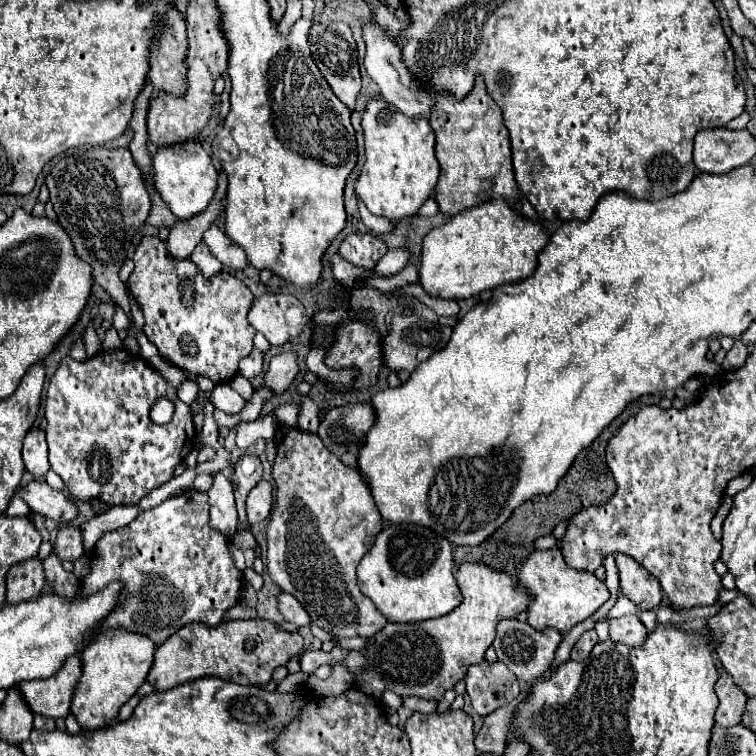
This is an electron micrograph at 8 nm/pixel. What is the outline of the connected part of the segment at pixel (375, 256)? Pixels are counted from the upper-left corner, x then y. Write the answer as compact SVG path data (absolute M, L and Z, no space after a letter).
M352 234L340 244L340 256L362 268L374 268L386 252L386 244L370 234Z

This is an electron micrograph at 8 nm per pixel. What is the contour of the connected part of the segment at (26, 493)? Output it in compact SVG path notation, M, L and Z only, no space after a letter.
M34 480L28 486L20 488L18 496L30 506L32 514L56 520L58 524L68 524L76 518L74 502L64 492L52 490L46 482Z

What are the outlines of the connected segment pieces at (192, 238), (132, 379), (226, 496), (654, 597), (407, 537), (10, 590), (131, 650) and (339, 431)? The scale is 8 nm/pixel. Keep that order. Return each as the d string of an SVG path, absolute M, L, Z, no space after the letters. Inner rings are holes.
M220 172L218 176L218 188L216 188L216 196L212 200L212 204L198 216L184 220L180 224L176 224L170 230L170 238L168 238L168 252L172 258L190 258L192 250L202 242L202 234L208 230L208 226L220 216L222 206L220 200L226 198L226 188L228 188L228 180L226 180L226 172Z
M124 348L112 352L102 350L84 362L76 362L66 356L50 378L46 394L46 420L50 468L64 480L68 496L82 502L98 498L108 506L138 504L148 492L166 484L174 476L176 466L196 444L196 430L192 424L190 408L178 400L176 390L164 382L158 372L154 372L138 354L130 354ZM160 398L174 402L174 416L168 424L162 426L150 420L150 410Z
M214 476L214 484L208 490L210 504L210 526L218 532L224 532L230 538L236 532L238 512L234 504L234 488L226 476Z
M616 554L620 592L640 610L656 610L662 604L662 586L642 564L626 554Z
M390 524L376 536L372 550L358 564L358 586L362 594L368 596L374 602L374 606L386 616L388 622L402 622L402 624L422 622L422 620L446 616L460 604L462 594L458 592L456 580L452 576L452 568L454 568L452 546L446 538L422 526Z
M32 558L12 566L6 576L6 604L14 606L38 598L38 594L44 590L44 584L42 560Z
M104 630L84 646L82 658L82 678L78 680L72 696L70 714L76 718L82 730L98 730L112 724L118 718L120 706L134 696L134 692L144 682L154 656L156 644L146 636L126 632L126 630Z
M348 404L332 408L320 428L318 436L344 464L356 466L358 450L364 444L364 436L374 424L374 410L370 404Z

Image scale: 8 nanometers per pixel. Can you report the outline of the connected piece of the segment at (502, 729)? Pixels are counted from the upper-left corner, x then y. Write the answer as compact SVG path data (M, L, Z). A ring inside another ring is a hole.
M524 692L518 696L518 700L506 704L498 712L492 712L484 718L484 724L480 732L476 734L476 748L480 754L502 754L506 748L506 734L508 734L508 722L512 718L512 708L524 698Z

